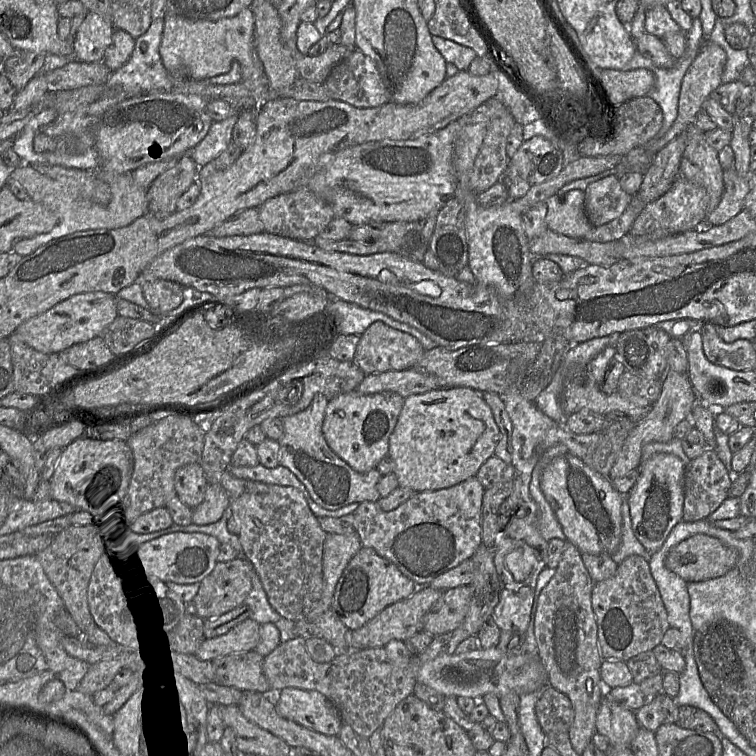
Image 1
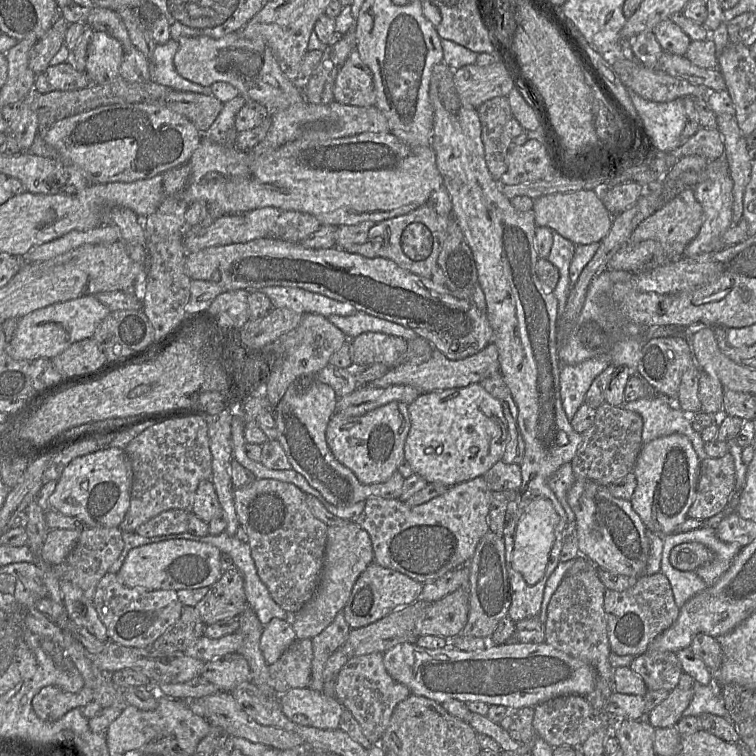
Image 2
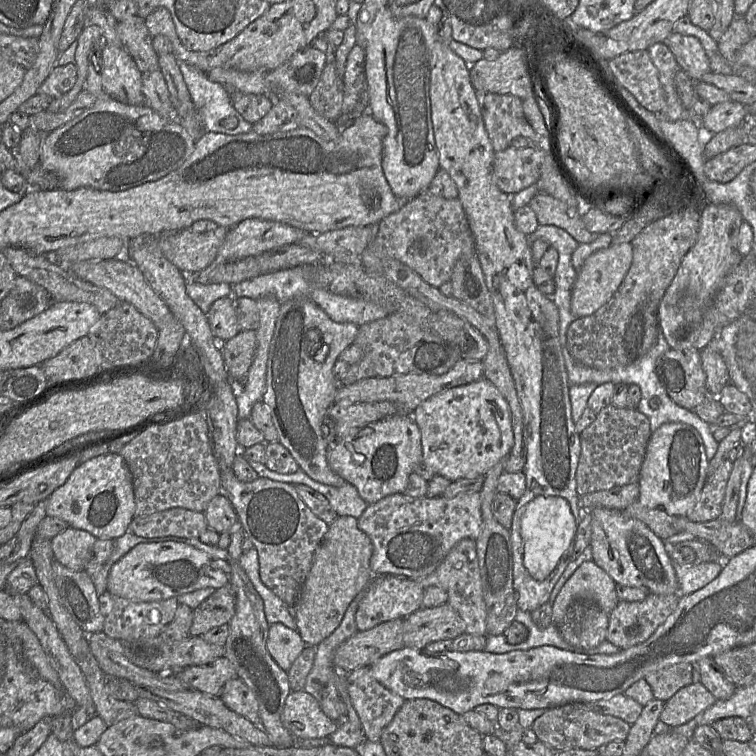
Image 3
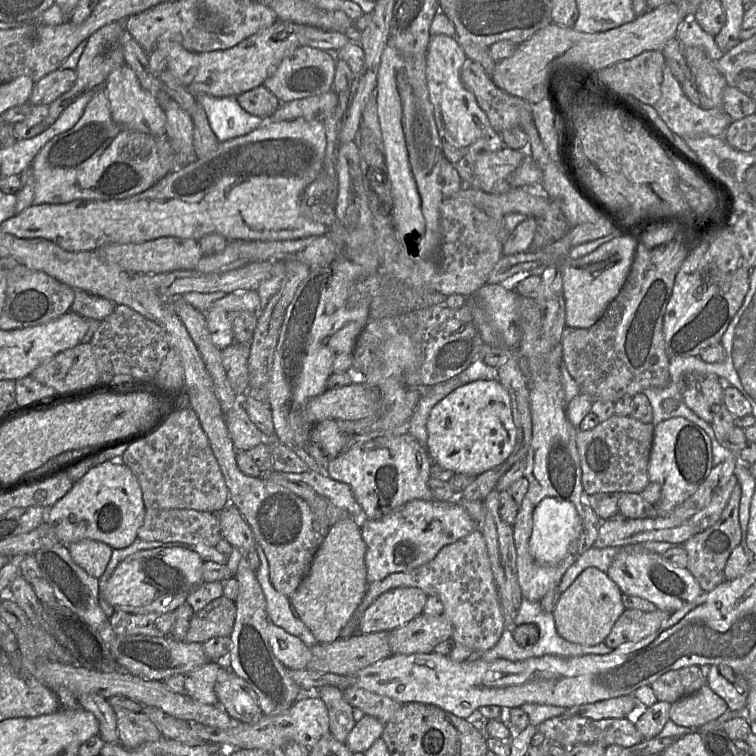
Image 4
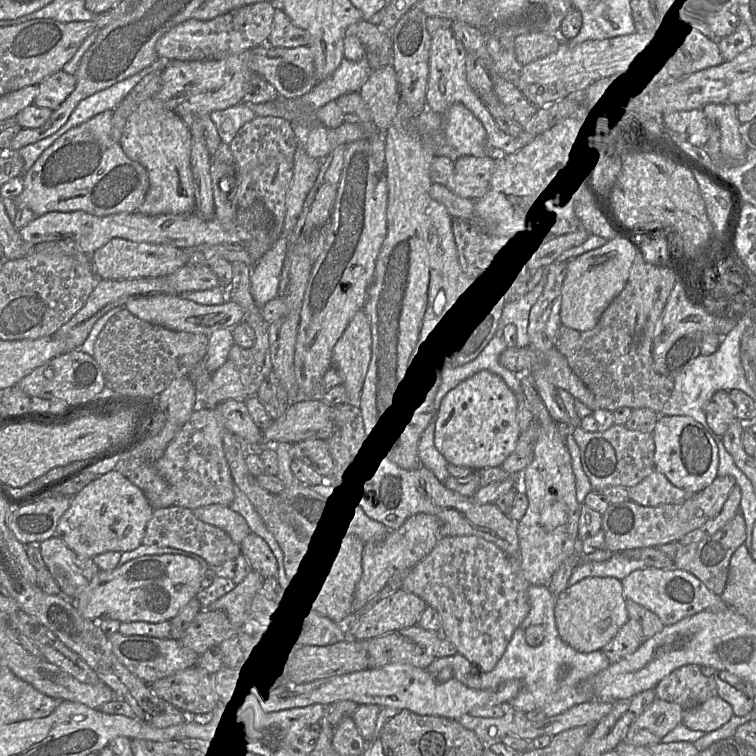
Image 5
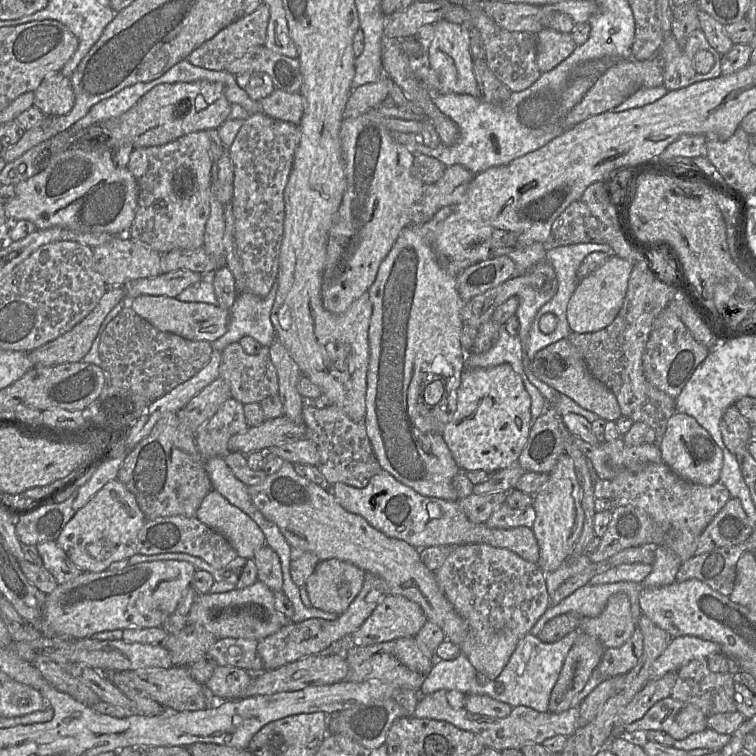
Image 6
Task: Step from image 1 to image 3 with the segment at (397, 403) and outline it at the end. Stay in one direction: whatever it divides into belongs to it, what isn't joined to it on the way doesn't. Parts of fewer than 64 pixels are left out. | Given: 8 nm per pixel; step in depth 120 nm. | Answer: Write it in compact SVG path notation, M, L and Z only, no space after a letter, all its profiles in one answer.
M397 413L387 416L365 426L357 427L344 439L330 443L327 460L333 472L354 485L360 497L368 505L373 504L386 496L403 493L407 487L409 476L414 473L417 466L422 465L420 430L411 415Z

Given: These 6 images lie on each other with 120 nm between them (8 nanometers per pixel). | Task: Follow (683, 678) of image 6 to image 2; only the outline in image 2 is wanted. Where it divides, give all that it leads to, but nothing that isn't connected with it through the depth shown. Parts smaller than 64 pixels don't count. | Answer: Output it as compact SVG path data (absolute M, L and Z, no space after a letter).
M651 651L636 656L630 669L639 675L649 690L674 690L682 675L680 661L673 652Z

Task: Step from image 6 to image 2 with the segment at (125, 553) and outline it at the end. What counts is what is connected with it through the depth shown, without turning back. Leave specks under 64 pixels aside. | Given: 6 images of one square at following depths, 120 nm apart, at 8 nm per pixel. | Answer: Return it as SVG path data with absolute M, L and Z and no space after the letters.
M107 448L77 457L57 481L49 510L76 517L87 527L119 527L130 506L132 480L132 465L123 449Z

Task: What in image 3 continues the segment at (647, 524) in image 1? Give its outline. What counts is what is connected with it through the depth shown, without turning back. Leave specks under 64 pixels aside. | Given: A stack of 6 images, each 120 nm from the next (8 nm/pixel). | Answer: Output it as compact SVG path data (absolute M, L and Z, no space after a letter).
M681 422L664 423L652 433L648 441L638 479L638 501L648 508L661 509L670 516L686 517L698 501L707 479L708 466L702 437L694 427Z

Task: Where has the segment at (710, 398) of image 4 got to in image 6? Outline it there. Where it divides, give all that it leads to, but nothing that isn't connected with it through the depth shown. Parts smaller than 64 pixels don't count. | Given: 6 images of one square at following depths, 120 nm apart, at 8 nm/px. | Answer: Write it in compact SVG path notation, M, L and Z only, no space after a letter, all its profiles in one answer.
M736 405L729 406L720 421L723 441L728 450L735 455L739 447L747 446L751 441L752 424L743 417Z

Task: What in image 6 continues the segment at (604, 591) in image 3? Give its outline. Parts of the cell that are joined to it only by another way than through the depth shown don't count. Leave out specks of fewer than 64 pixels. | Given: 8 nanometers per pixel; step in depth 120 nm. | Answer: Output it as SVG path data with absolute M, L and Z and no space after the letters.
M612 596L603 612L596 617L584 617L580 632L596 637L607 648L621 647L637 628L628 597Z

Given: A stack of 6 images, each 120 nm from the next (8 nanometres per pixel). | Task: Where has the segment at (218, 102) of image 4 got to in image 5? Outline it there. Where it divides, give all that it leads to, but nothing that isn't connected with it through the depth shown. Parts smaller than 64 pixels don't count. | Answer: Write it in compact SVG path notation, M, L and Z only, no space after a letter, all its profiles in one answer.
M238 103L224 110L212 111L208 117L224 144L229 144L238 129L257 115L246 104Z

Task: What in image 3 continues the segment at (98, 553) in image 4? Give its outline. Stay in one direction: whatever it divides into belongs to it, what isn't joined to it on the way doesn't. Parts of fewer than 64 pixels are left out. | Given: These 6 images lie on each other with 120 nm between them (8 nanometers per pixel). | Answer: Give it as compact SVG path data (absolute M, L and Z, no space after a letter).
M68 527L51 540L51 546L58 562L73 571L84 571L96 540L85 530Z

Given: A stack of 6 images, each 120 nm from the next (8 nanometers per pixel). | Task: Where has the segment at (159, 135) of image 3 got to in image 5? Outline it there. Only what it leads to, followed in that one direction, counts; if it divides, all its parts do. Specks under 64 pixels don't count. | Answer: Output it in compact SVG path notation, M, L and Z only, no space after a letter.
M113 110L101 112L71 128L45 149L33 166L22 175L24 190L14 199L17 207L29 208L36 217L55 211L83 211L99 217L137 211L149 187L148 172L140 163L128 158L120 143L112 139L112 116Z

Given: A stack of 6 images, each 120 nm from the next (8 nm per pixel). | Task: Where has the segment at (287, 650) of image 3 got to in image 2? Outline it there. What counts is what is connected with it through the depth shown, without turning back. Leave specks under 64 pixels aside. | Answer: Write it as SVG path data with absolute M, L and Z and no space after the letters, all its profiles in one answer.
M272 619L264 626L260 649L268 665L276 662L283 652L296 640L290 621Z

